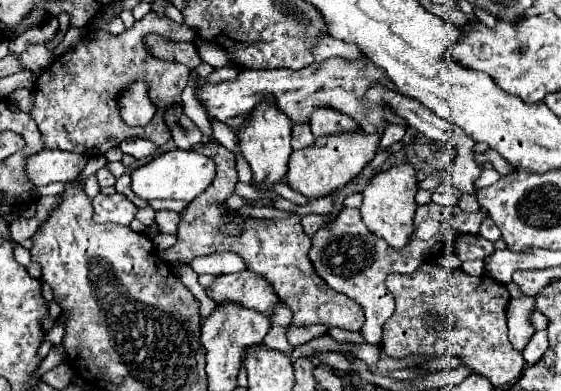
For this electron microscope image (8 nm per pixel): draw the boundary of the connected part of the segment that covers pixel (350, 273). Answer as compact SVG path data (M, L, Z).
M436 202L418 206L414 216L415 231L411 236L410 244L396 252L390 250L384 240L372 236L368 228L364 228L364 222L360 220L360 212L356 208L342 208L338 218L328 226L314 234L312 248L310 248L310 260L316 268L316 274L336 292L346 294L356 304L362 306L366 312L366 324L362 326L362 334L366 342L378 344L382 338L382 326L394 312L394 298L386 290L384 280L392 272L414 272L420 264L436 259L441 251L456 238L456 232L462 234L478 234L478 228L484 220L486 212L480 210L478 214L466 214L460 210L460 206L440 206Z

